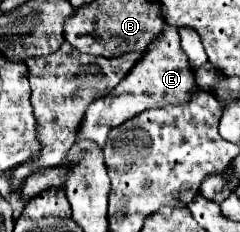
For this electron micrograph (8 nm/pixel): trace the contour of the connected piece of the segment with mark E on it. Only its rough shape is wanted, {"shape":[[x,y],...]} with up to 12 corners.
{"shape":[[168,26],[106,98],[90,104],[78,140],[150,108],[186,104],[200,88]]}

